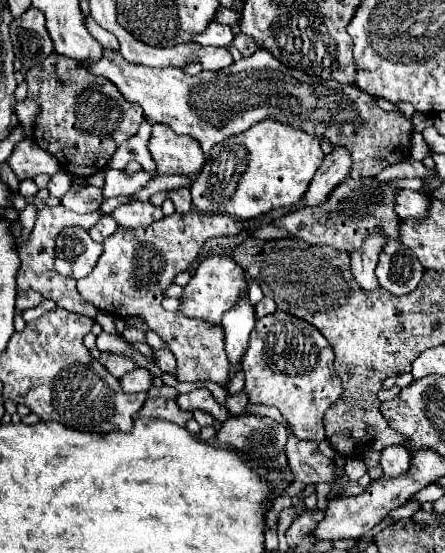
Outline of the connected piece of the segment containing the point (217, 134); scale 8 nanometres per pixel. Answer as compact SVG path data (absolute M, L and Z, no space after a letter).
M104 49L104 59L88 67L88 71L110 79L128 101L140 103L152 123L170 125L176 133L198 139L206 155L226 137L242 133L258 121L274 119L330 141L332 149L344 147L352 157L352 179L376 175L388 165L410 159L412 125L404 115L398 111L382 111L356 85L340 85L284 67L268 51L256 51L226 69L202 71L190 77L178 67L154 69L132 65L122 55Z

